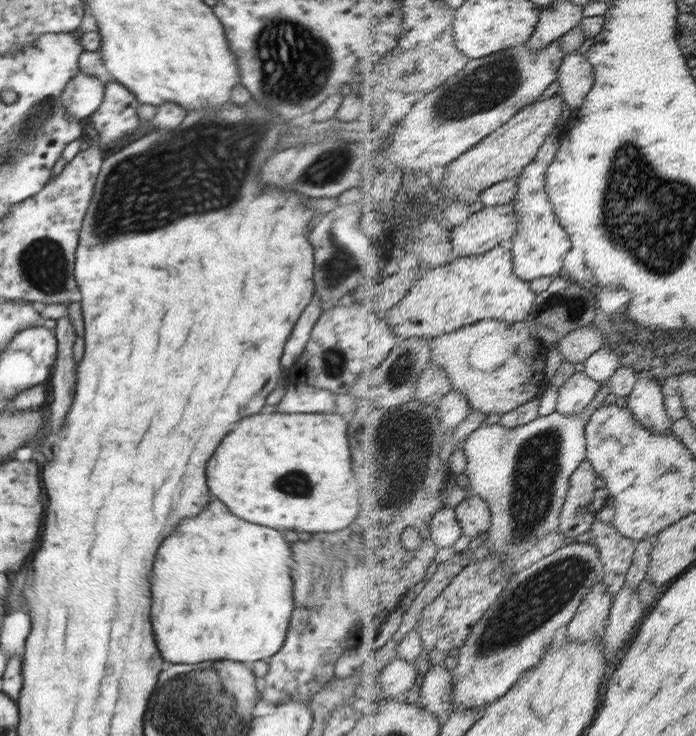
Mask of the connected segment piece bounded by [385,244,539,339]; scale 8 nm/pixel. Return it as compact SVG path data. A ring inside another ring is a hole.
M510 244L498 245L488 253L460 256L455 261L430 269L424 277L411 288L408 296L398 303L386 319L401 339L412 337L444 336L462 327L480 322L490 317L505 318L507 321L523 321L530 317L537 303L536 290L529 281L522 279L516 272L513 248Z

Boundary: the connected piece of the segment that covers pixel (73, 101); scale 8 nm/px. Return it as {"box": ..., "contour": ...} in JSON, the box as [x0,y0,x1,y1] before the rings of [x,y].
{"box":[61,71,106,119],"contour":[[[78,71],[61,94],[62,105],[69,116],[83,119],[96,112],[105,96],[106,82],[96,75]]]}

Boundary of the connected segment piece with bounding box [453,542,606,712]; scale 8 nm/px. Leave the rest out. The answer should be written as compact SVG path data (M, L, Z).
M574 542L516 574L457 654L454 712L490 706L504 698L526 671L542 664L546 651L556 642L556 632L573 622L582 602L604 577L604 570L598 545Z

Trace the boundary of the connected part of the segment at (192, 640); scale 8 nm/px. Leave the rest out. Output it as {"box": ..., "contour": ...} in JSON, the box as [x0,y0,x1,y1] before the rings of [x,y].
{"box":[150,498,294,664],"contour":[[[210,498],[210,504],[206,505],[204,511],[200,511],[194,517],[186,517],[174,527],[174,531],[166,536],[156,551],[156,559],[152,573],[150,573],[151,585],[151,612],[150,620],[157,648],[161,657],[174,664],[198,664],[199,662],[217,660],[237,660],[238,662],[256,662],[274,656],[280,650],[287,638],[287,630],[294,609],[292,596],[290,595],[292,582],[290,574],[292,571],[291,545],[284,539],[282,532],[274,528],[266,528],[261,524],[238,518],[230,509],[216,498]]]}

